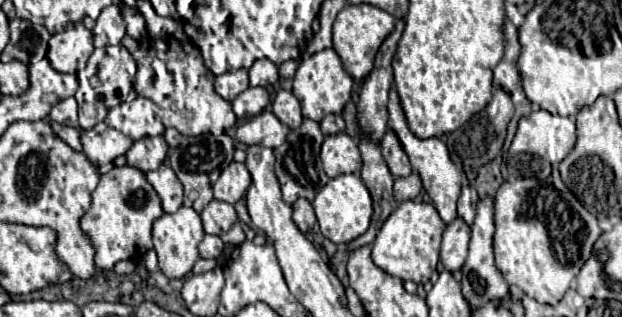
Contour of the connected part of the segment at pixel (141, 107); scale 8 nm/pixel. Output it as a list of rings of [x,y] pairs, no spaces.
[[[137,97],[133,101],[125,101],[121,103],[121,107],[113,107],[107,117],[105,123],[117,131],[121,131],[123,135],[127,135],[129,139],[137,141],[143,137],[155,137],[155,135],[163,135],[165,127],[157,115],[157,105],[145,97]]]

